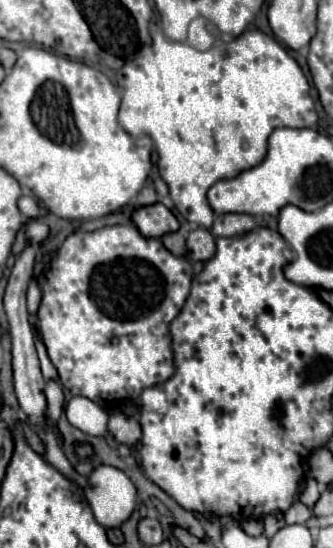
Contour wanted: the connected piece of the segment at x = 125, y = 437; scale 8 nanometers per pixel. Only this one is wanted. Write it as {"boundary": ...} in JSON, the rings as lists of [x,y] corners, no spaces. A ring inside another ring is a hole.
{"boundary":[[[124,413],[112,415],[108,429],[114,435],[114,439],[118,443],[124,443],[124,445],[136,445],[140,441],[140,435],[142,435],[140,421],[136,417],[130,417],[130,415],[124,415]]]}

